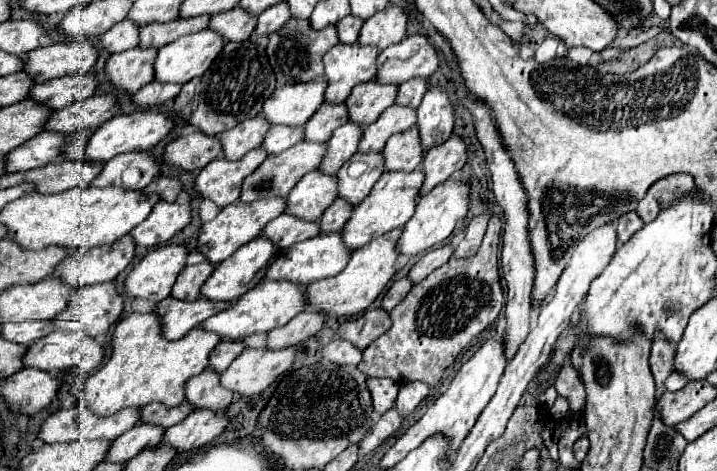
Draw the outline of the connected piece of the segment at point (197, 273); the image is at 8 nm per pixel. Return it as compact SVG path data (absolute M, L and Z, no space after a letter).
M208 261L184 267L184 271L178 275L178 281L176 281L174 289L172 289L172 297L182 299L182 301L198 299L200 297L200 287L212 275L214 269L216 269L216 265L212 265Z

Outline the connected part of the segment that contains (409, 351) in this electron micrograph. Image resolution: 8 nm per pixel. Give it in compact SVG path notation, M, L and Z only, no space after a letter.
M492 215L488 223L488 231L484 235L482 247L476 255L466 259L450 259L446 265L436 269L430 277L416 283L410 293L400 301L392 311L392 327L378 337L372 345L364 349L362 363L358 365L360 371L364 371L368 377L388 377L396 383L404 381L424 381L430 387L434 387L442 373L456 361L460 351L484 329L488 329L500 315L504 305L504 293L500 285L500 273L498 273L498 247L500 247L500 233L502 233L502 219L500 215Z

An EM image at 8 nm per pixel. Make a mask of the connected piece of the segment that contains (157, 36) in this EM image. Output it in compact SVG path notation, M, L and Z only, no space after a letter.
M198 15L198 17L188 17L188 19L174 19L170 23L150 23L144 25L140 31L140 47L164 47L172 41L176 41L182 35L200 31L208 27L210 15Z

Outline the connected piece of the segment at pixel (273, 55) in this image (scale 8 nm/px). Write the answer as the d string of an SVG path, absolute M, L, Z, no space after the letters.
M290 17L282 31L276 31L274 35L270 35L270 43L268 43L268 57L270 57L270 65L274 69L274 75L278 79L278 85L288 85L288 83L304 83L304 81L312 81L318 79L322 75L322 55L326 55L326 51L330 47L334 47L338 43L338 31L336 25L324 27L322 31L314 31L310 27L310 19L294 19Z

